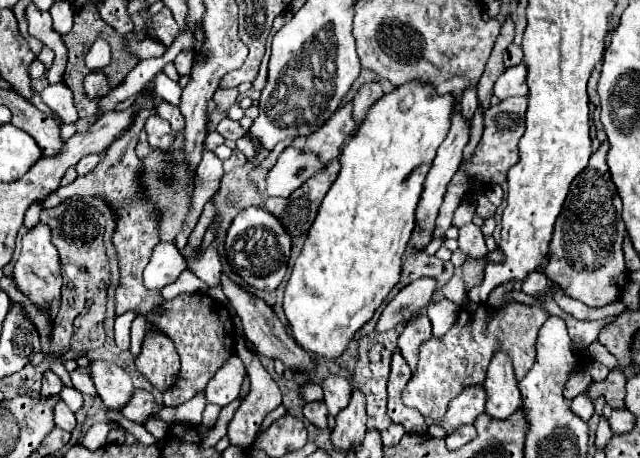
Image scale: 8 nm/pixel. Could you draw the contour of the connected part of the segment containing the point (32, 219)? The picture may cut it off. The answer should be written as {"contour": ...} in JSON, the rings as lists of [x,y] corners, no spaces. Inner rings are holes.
{"contour":[[[35,201],[35,203],[27,209],[27,213],[25,213],[25,223],[23,223],[23,225],[25,225],[27,229],[31,229],[33,225],[37,225],[41,211],[43,211],[43,201]]]}

